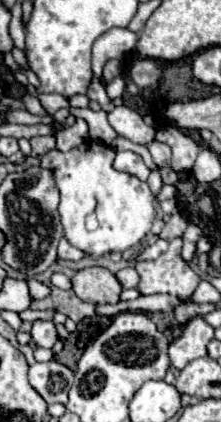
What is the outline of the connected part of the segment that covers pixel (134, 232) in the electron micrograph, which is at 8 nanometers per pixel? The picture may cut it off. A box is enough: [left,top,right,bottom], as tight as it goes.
[42,141,154,257]

